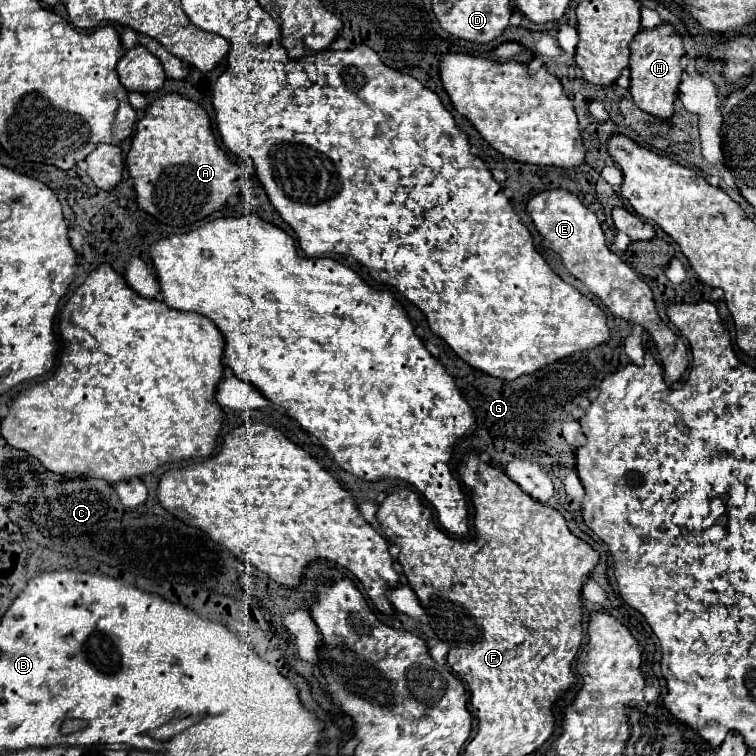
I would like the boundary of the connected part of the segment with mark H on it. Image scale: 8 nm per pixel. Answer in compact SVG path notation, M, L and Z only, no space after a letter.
M662 23L654 29L642 29L634 35L630 55L630 93L634 103L642 111L648 111L650 115L656 115L660 119L668 119L674 113L674 99L684 71L682 57L684 57L682 35L670 23Z

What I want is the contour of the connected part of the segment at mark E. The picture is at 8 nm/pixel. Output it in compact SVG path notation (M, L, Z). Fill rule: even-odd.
M552 189L542 191L536 197L532 197L526 205L526 213L534 221L538 233L544 239L544 245L552 251L556 251L570 275L580 279L588 291L598 295L602 303L616 315L626 321L634 321L648 329L656 341L658 353L662 357L664 365L664 379L668 385L676 383L680 375L688 367L688 351L684 341L658 317L652 289L638 277L636 271L632 271L618 255L614 255L606 247L606 237L602 233L602 227L598 223L596 213L592 213L574 193L564 189Z

